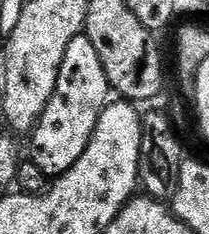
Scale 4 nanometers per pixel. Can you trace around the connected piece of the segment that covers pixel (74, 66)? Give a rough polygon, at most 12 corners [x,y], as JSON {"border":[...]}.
{"border":[[88,37],[66,47],[30,134],[45,178],[82,159],[109,103]]}

